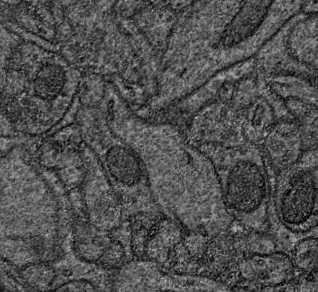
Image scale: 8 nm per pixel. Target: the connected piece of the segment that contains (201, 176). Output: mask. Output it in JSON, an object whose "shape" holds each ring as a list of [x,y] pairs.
{"shape":[[[109,81],[106,82],[104,97],[98,107],[106,116],[114,135],[134,150],[144,163],[148,184],[162,217],[180,228],[189,253],[201,258],[214,237],[229,234],[235,227],[235,219],[224,203],[220,180],[212,161],[190,146],[176,125],[149,123],[137,117]]]}

